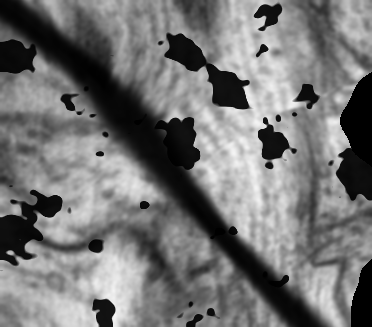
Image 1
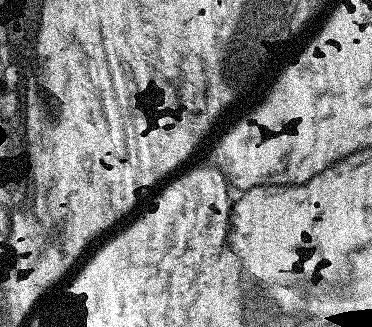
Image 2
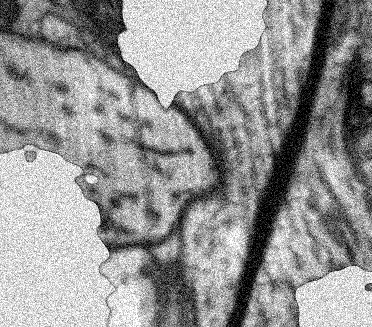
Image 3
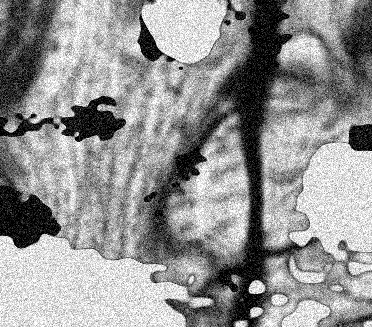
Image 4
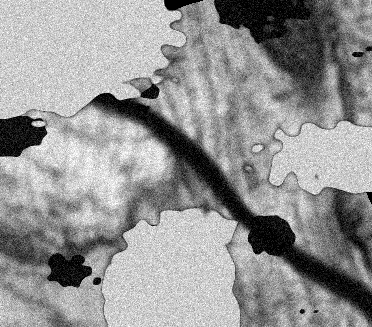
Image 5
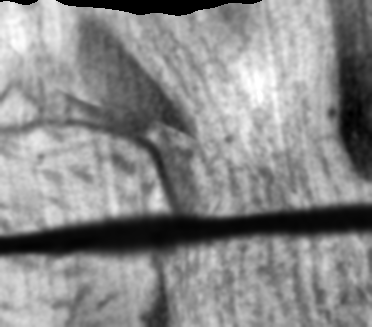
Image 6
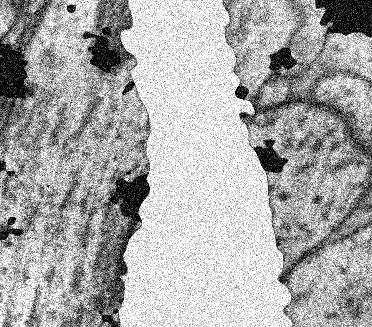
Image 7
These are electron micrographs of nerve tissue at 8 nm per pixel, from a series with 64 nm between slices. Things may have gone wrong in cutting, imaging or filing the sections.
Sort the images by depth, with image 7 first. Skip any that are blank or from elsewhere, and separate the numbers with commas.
7, 1, 4, 6, 2, 5, 3

